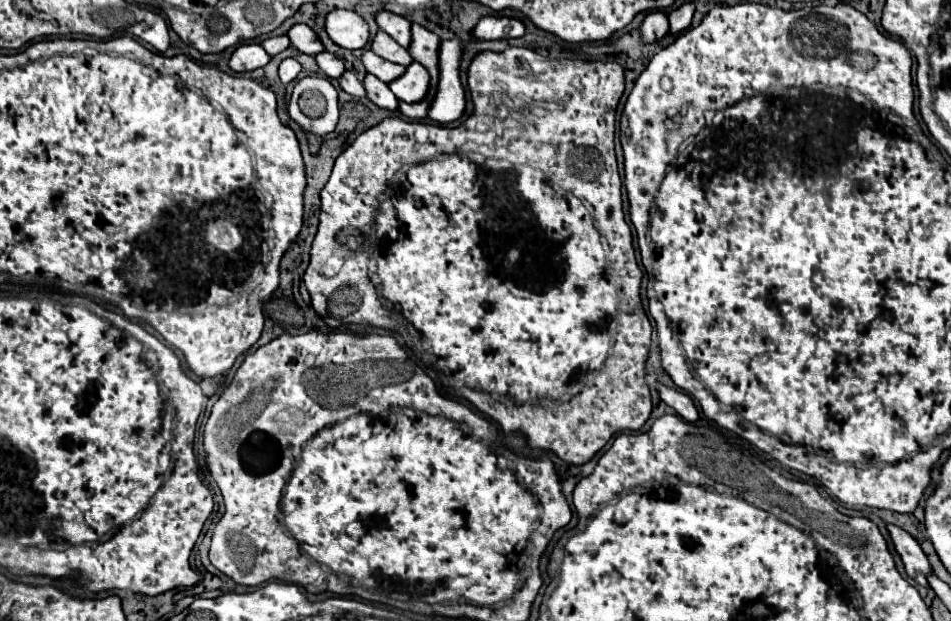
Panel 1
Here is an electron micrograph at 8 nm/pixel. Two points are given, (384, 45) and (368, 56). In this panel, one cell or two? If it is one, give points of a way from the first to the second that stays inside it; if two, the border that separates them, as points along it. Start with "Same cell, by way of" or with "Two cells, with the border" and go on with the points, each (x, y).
Two cells, with the border (371, 50), (373, 50), (377, 55), (379, 55), (379, 57), (382, 57), (383, 59), (390, 61), (391, 63), (404, 65), (406, 68)

